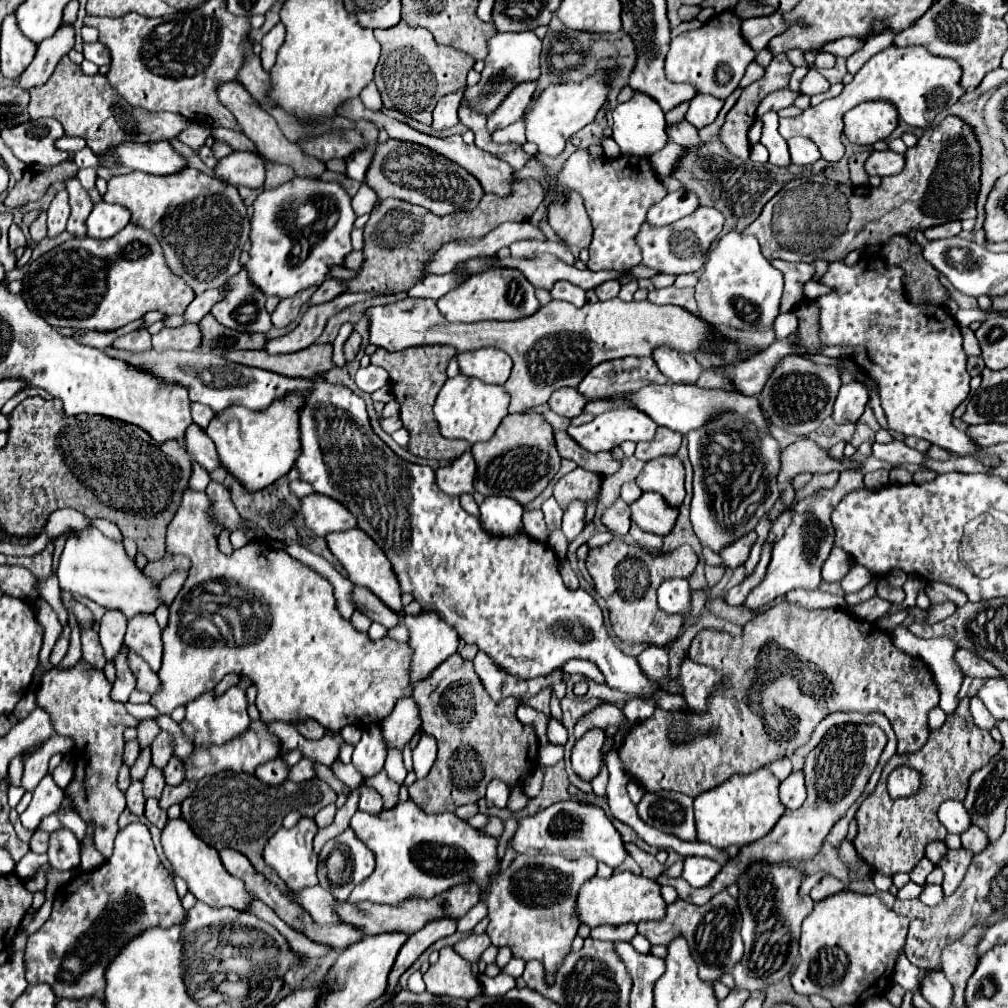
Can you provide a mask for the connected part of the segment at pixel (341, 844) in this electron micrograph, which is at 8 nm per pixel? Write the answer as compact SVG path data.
M347 828L343 834L339 834L337 838L329 840L321 854L319 854L319 870L317 870L317 876L319 876L319 886L325 888L327 892L331 892L333 896L337 896L337 900L345 902L349 898L349 892L361 884L375 868L375 856L373 852L353 834L351 828Z

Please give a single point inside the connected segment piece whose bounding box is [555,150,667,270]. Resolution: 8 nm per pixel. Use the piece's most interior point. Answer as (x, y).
(617, 193)

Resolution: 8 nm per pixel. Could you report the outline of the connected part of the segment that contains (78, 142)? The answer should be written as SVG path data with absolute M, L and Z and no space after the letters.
M63 136L57 140L57 148L61 150L71 150L71 152L77 152L81 150L81 146L85 146L85 140L83 138L75 138L75 136Z

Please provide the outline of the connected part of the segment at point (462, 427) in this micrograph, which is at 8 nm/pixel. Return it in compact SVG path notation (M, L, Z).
M457 374L441 388L433 406L433 414L441 436L447 436L447 440L467 440L469 444L475 444L487 442L495 434L497 426L507 416L507 406L509 396L503 386L491 386L477 378Z

